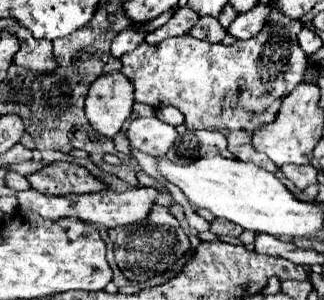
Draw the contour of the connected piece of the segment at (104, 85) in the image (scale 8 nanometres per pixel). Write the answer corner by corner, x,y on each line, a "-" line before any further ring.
114,70
92,82
84,108
92,128
108,138
114,138
114,134
130,116
132,104
134,90
130,80
120,70

